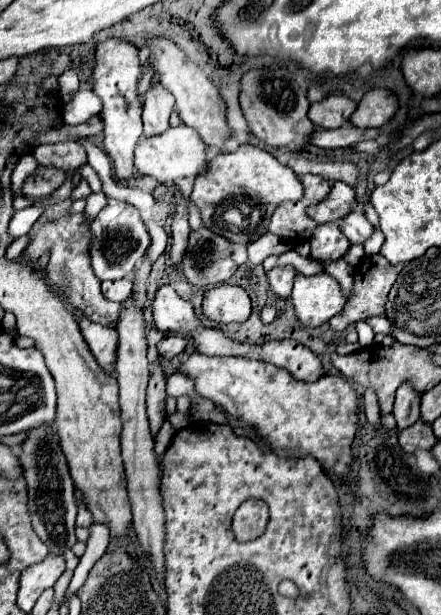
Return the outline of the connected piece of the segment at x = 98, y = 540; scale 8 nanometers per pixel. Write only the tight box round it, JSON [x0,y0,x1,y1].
[66,524,110,596]

